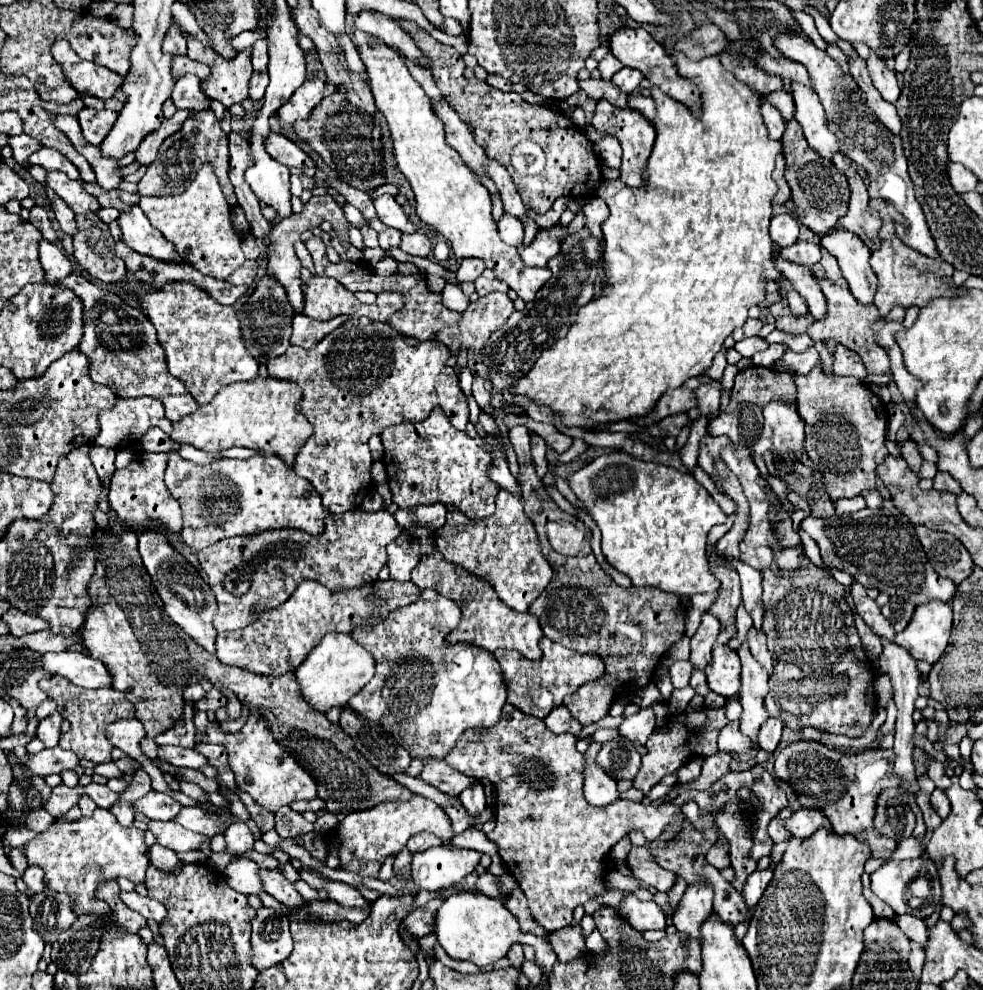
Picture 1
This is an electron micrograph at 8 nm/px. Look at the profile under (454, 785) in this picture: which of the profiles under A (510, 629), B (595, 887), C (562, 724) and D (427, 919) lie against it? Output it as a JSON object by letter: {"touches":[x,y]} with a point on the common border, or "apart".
{"A":"apart","B":{"touches":[457,769]},"C":"apart","D":"apart"}

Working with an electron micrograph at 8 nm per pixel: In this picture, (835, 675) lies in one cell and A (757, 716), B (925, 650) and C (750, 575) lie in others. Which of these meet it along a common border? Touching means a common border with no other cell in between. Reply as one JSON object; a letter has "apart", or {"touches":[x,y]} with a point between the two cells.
{"A":{"touches":[765,697]},"B":"apart","C":{"touches":[762,600]}}

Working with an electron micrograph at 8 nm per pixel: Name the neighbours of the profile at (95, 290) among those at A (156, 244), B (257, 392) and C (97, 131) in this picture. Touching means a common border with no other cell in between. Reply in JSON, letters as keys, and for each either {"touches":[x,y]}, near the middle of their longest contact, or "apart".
{"A":"apart","B":{"touches":[186,414]},"C":"apart"}

